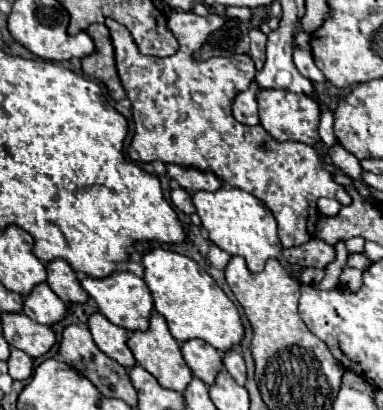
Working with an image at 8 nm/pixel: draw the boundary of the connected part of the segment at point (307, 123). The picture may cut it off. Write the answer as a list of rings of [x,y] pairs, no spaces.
[[[275,90],[275,92],[259,92],[257,94],[259,102],[259,116],[261,116],[261,126],[279,142],[285,140],[295,140],[303,144],[317,144],[319,134],[319,106],[307,98],[305,94],[291,94],[287,90]]]

